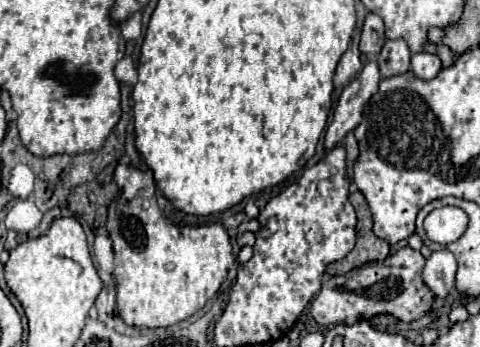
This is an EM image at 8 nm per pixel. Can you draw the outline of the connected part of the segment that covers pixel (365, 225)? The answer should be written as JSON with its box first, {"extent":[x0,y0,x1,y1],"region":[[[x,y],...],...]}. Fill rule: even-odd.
{"extent":[326,191,390,277],"region":[[[354,191],[350,195],[350,201],[352,201],[352,207],[356,209],[356,215],[358,215],[356,247],[350,251],[350,255],[346,259],[328,265],[326,271],[332,277],[340,275],[340,273],[348,273],[356,267],[362,267],[364,263],[370,263],[370,261],[384,261],[390,253],[390,245],[372,233],[372,215],[370,215],[370,209],[368,209],[364,195],[360,191]]]}

